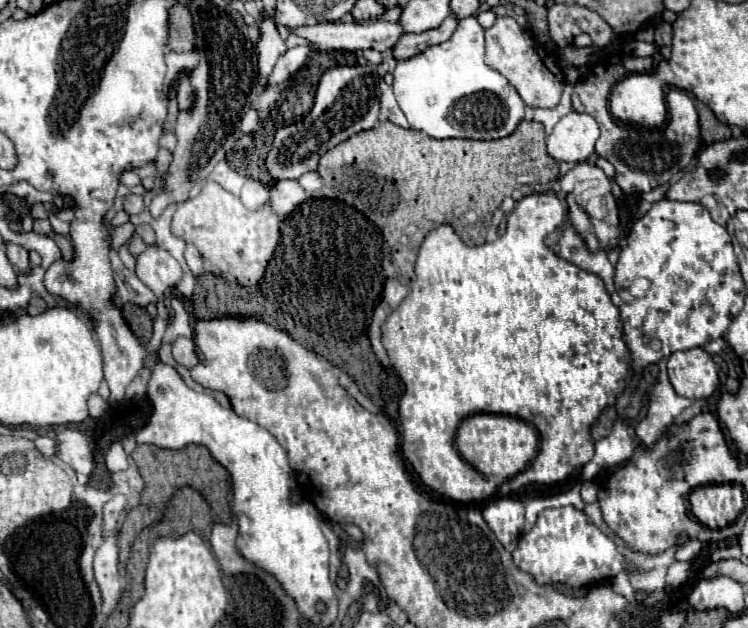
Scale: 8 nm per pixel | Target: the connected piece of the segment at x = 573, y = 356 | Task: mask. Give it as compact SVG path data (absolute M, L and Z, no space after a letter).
M541 193L525 196L509 214L505 236L483 246L467 246L451 224L441 224L425 236L419 248L415 262L417 278L411 284L411 292L397 278L385 280L381 304L369 326L371 348L385 368L389 368L391 360L405 384L405 394L399 402L401 452L423 484L441 496L453 500L453 460L461 460L455 450L455 432L463 418L479 412L509 414L537 428L541 436L537 458L525 472L499 488L503 496L509 496L527 484L563 482L587 464L595 452L595 444L589 438L591 424L627 386L625 376L631 356L621 338L619 308L613 306L603 280L563 260L543 242L543 236L563 222L563 216L565 210L555 196Z

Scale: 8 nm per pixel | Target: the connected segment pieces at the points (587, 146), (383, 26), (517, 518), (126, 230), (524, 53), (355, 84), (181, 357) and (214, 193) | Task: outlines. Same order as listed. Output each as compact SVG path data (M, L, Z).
M569 112L547 138L547 152L557 162L585 162L595 152L599 124L593 116Z
M373 20L373 22L325 22L315 26L301 26L295 28L299 36L309 40L317 50L365 50L373 48L379 52L391 50L397 40L405 34L399 22L385 22L385 20Z
M503 497L493 500L485 510L483 510L485 522L497 536L497 540L513 552L517 548L521 528L525 522L525 504L515 497Z
M131 222L115 228L113 234L111 234L111 238L113 238L113 240L111 240L111 248L117 252L117 250L121 248L121 244L125 244L125 242L133 236L133 232L135 232L135 226L133 226Z
M511 16L497 18L497 22L489 30L485 30L485 50L487 50L485 62L489 64L489 68L501 72L509 80L509 84L513 84L513 88L519 92L519 96L529 108L557 106L565 86L562 70L551 56L539 56L537 42Z
M335 66L329 68L315 94L315 108L301 124L283 126L277 130L273 148L267 154L267 170L275 180L297 180L301 174L315 170L319 156L347 140L349 136L369 130L379 122L381 92L373 90L373 66Z
M177 338L173 344L173 358L177 364L193 368L199 362L195 352L195 342L191 338Z
M207 182L195 198L177 206L171 228L173 234L193 242L207 264L225 276L233 276L249 292L263 278L265 266L279 242L279 218L269 202L257 210L249 210L235 194L215 182Z

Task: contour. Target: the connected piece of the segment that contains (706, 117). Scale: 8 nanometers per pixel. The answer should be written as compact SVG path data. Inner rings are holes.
M695 100L697 112L699 112L699 126L701 126L701 138L705 144L713 144L713 142L721 142L721 140L729 140L731 138L731 130L727 124L719 122L715 118L715 114L711 112L709 106L705 106L703 102Z

